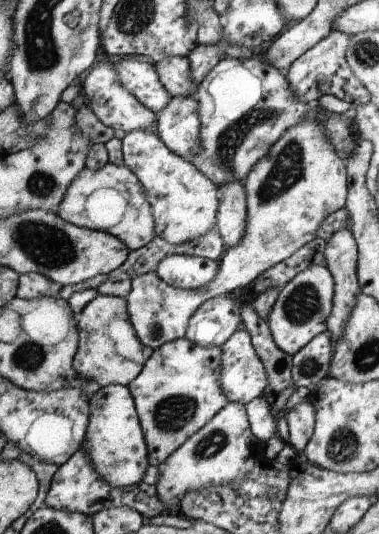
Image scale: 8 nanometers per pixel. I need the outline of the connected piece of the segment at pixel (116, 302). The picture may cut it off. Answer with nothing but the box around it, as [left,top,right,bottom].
[74,295,154,387]

